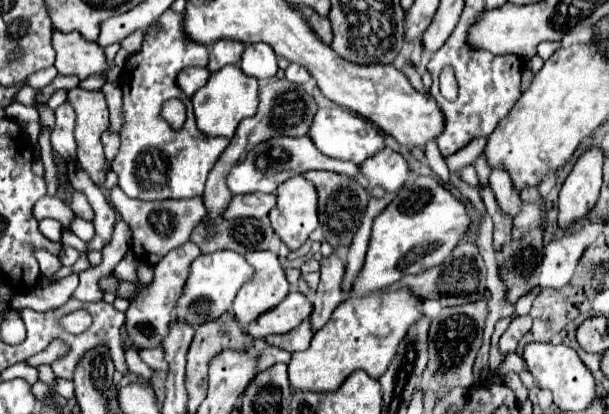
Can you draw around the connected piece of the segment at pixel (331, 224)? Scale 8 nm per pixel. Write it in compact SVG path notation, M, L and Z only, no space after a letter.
M307 171L307 173L303 173L303 177L309 179L319 191L319 223L321 223L325 241L333 249L349 247L355 231L359 229L361 213L365 213L367 203L369 203L369 195L367 195L365 187L357 179L351 179L351 177L339 175L339 173L331 173L331 171Z

